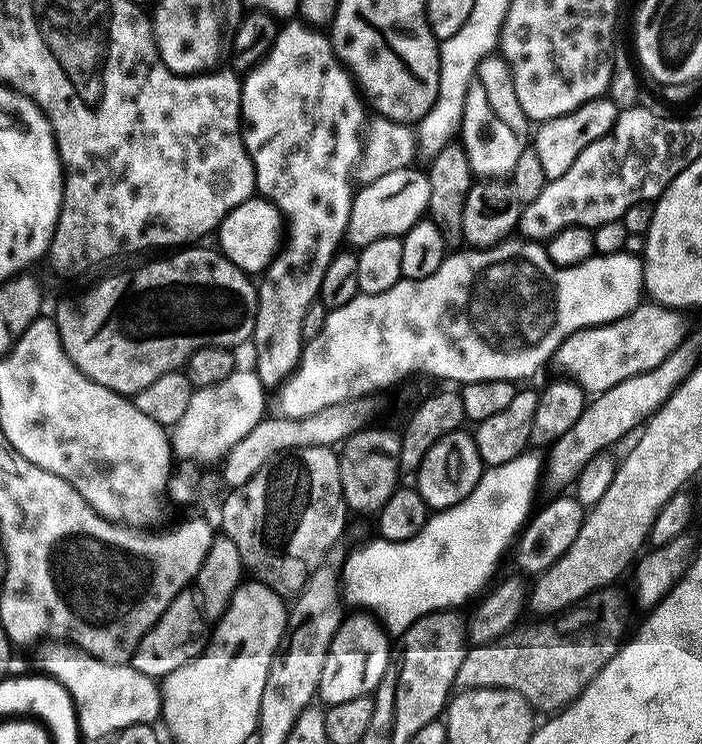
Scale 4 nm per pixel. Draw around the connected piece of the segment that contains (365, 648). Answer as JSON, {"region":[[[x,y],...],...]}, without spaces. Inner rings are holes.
{"region":[[[345,615],[340,628],[330,642],[330,650],[326,654],[326,662],[322,666],[322,678],[318,689],[319,699],[325,705],[347,702],[350,698],[367,696],[375,693],[390,659],[389,633],[382,627],[375,615]]]}

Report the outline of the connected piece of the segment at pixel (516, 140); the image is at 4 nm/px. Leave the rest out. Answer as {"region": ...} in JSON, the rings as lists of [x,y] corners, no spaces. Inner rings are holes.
{"region":[[[489,54],[484,57],[473,74],[469,84],[467,111],[464,113],[461,128],[458,132],[459,143],[464,146],[464,153],[470,164],[473,177],[484,182],[500,182],[511,177],[522,150],[530,144],[530,121],[518,102],[518,94],[514,94],[512,72],[508,69],[504,57],[499,54]]]}

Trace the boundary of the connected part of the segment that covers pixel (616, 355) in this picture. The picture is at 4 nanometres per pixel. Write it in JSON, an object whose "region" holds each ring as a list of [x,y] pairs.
{"region":[[[641,302],[637,304],[632,312],[625,316],[619,316],[608,324],[598,324],[595,328],[584,328],[567,336],[557,346],[554,353],[554,361],[561,368],[567,379],[577,383],[588,394],[599,394],[610,390],[624,379],[634,378],[643,372],[654,370],[659,363],[662,363],[672,351],[678,347],[686,337],[684,320],[681,313],[675,308],[665,308],[664,305],[655,302]]]}

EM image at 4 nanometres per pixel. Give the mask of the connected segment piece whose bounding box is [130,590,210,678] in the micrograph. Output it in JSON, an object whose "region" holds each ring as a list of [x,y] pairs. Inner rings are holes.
{"region":[[[191,591],[179,592],[172,599],[170,606],[158,618],[158,622],[146,633],[136,647],[136,652],[130,661],[133,668],[142,674],[153,678],[169,676],[178,666],[190,662],[194,657],[199,656],[208,646],[210,639],[210,624],[206,619],[204,609]]]}

